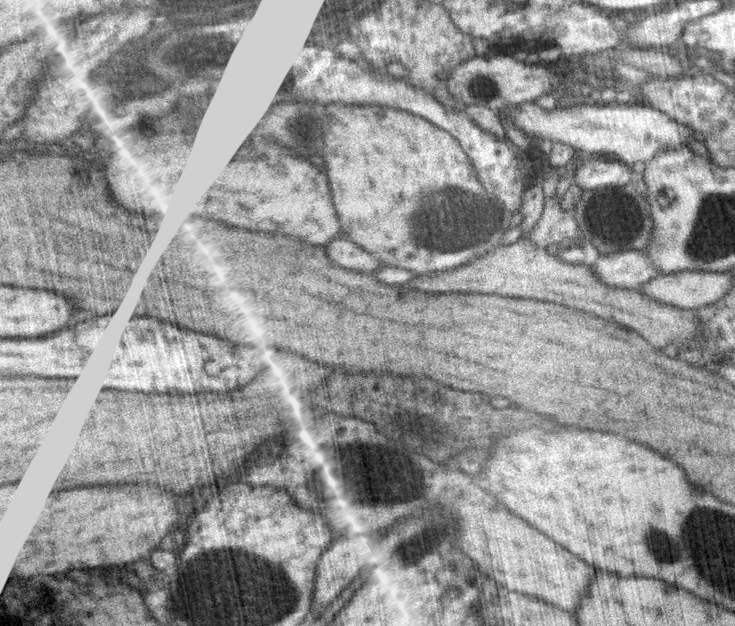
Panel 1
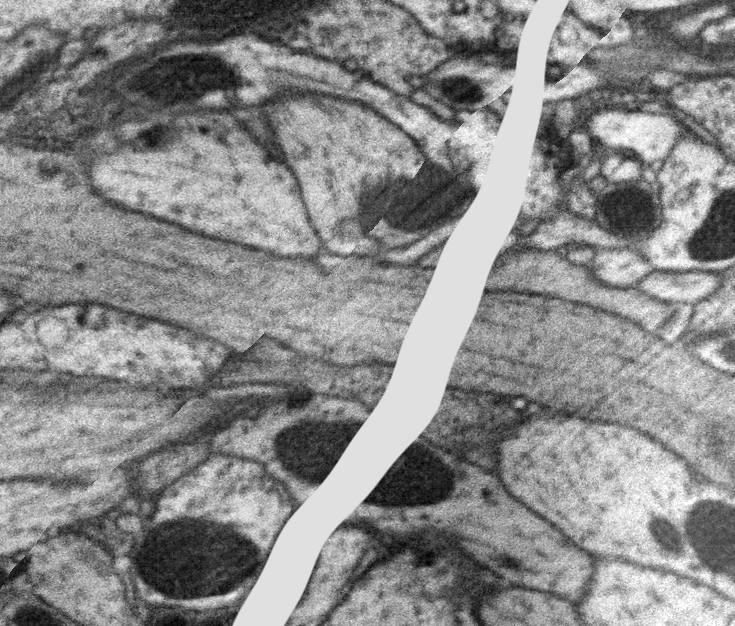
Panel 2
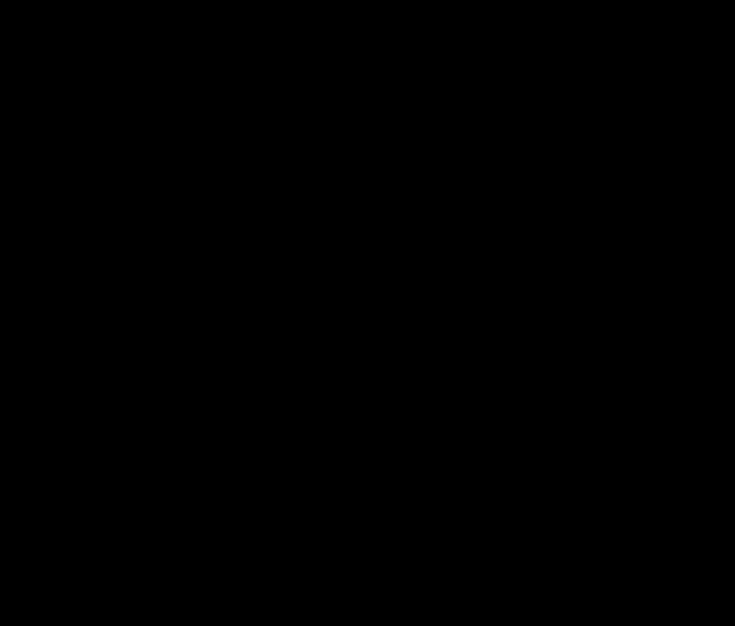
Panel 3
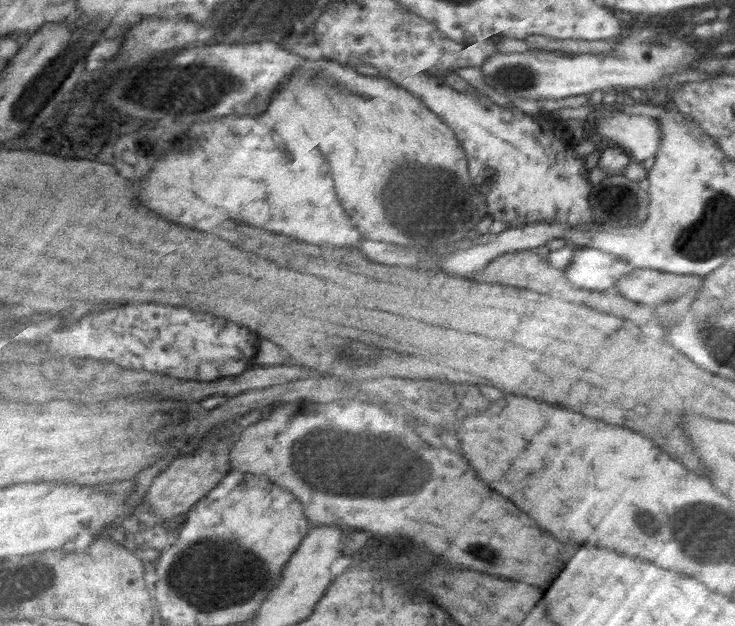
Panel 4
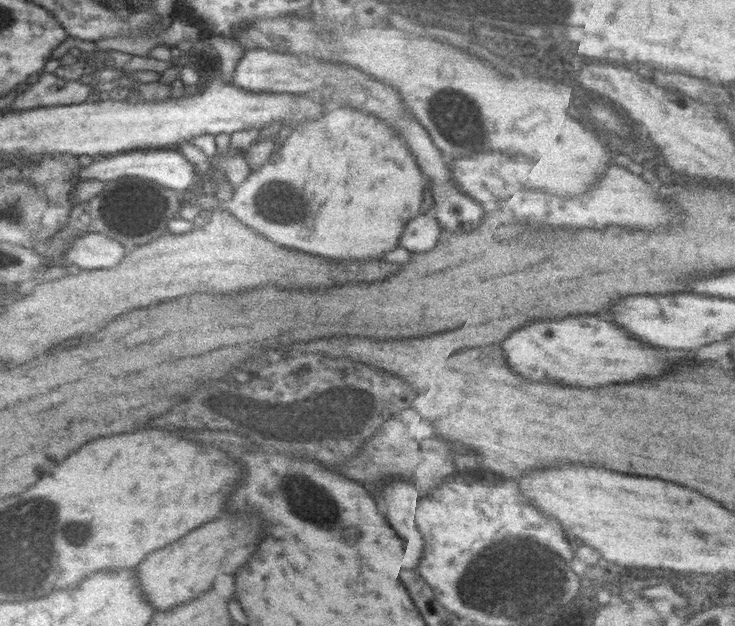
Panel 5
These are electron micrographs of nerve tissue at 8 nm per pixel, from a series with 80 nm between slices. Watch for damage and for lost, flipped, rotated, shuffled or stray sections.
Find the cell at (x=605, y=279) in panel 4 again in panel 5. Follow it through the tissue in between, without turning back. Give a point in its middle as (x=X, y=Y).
(x=87, y=252)

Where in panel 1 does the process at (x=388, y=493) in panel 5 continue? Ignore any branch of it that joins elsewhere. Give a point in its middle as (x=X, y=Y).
(x=338, y=567)

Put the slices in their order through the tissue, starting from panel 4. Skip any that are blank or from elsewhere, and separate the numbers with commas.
4, 2, 1, 5

